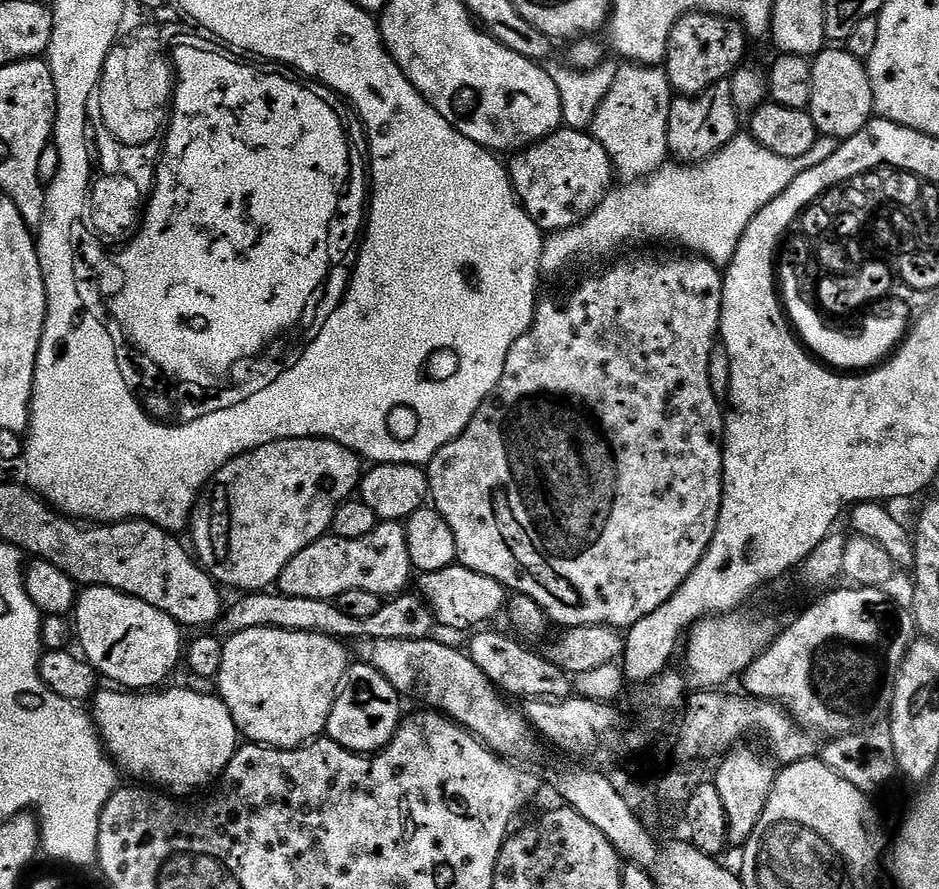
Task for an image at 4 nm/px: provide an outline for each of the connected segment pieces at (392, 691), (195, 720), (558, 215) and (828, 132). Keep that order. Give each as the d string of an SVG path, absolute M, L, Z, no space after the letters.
M372 678L369 684L360 684L353 692L337 695L326 729L327 739L340 744L348 752L375 754L387 748L402 723L400 716L401 693L389 680Z
M172 688L169 692L109 689L101 689L93 697L92 717L101 739L106 741L106 748L111 759L123 771L125 768L132 776L145 776L149 780L147 781L149 785L157 784L157 786L152 786L173 797L184 798L180 796L188 796L191 792L206 787L207 784L215 785L223 777L225 770L241 747L240 730L236 727L230 710L219 695L207 696L206 693L195 692L192 688Z
M557 131L547 137L543 143L531 145L523 153L524 180L528 183L526 211L545 229L552 228L548 230L563 230L577 223L578 213L570 212L570 206L578 194L580 184L584 184L588 178L590 184L596 186L596 192L600 192L600 178L602 182L604 178L606 182L614 182L614 176L606 176L606 174L614 174L614 161L606 149L587 131L564 131Z
M825 47L811 61L812 98L806 111L811 114L821 136L836 136L841 142L861 132L873 119L876 103L868 69L843 47Z

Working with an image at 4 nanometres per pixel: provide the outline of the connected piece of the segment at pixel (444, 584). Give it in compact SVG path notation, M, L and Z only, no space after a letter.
M460 564L449 565L440 572L425 573L422 580L424 596L433 608L431 611L435 623L446 630L448 628L464 630L467 626L476 628L485 625L482 623L505 611L510 597L506 587L496 579L478 575Z

